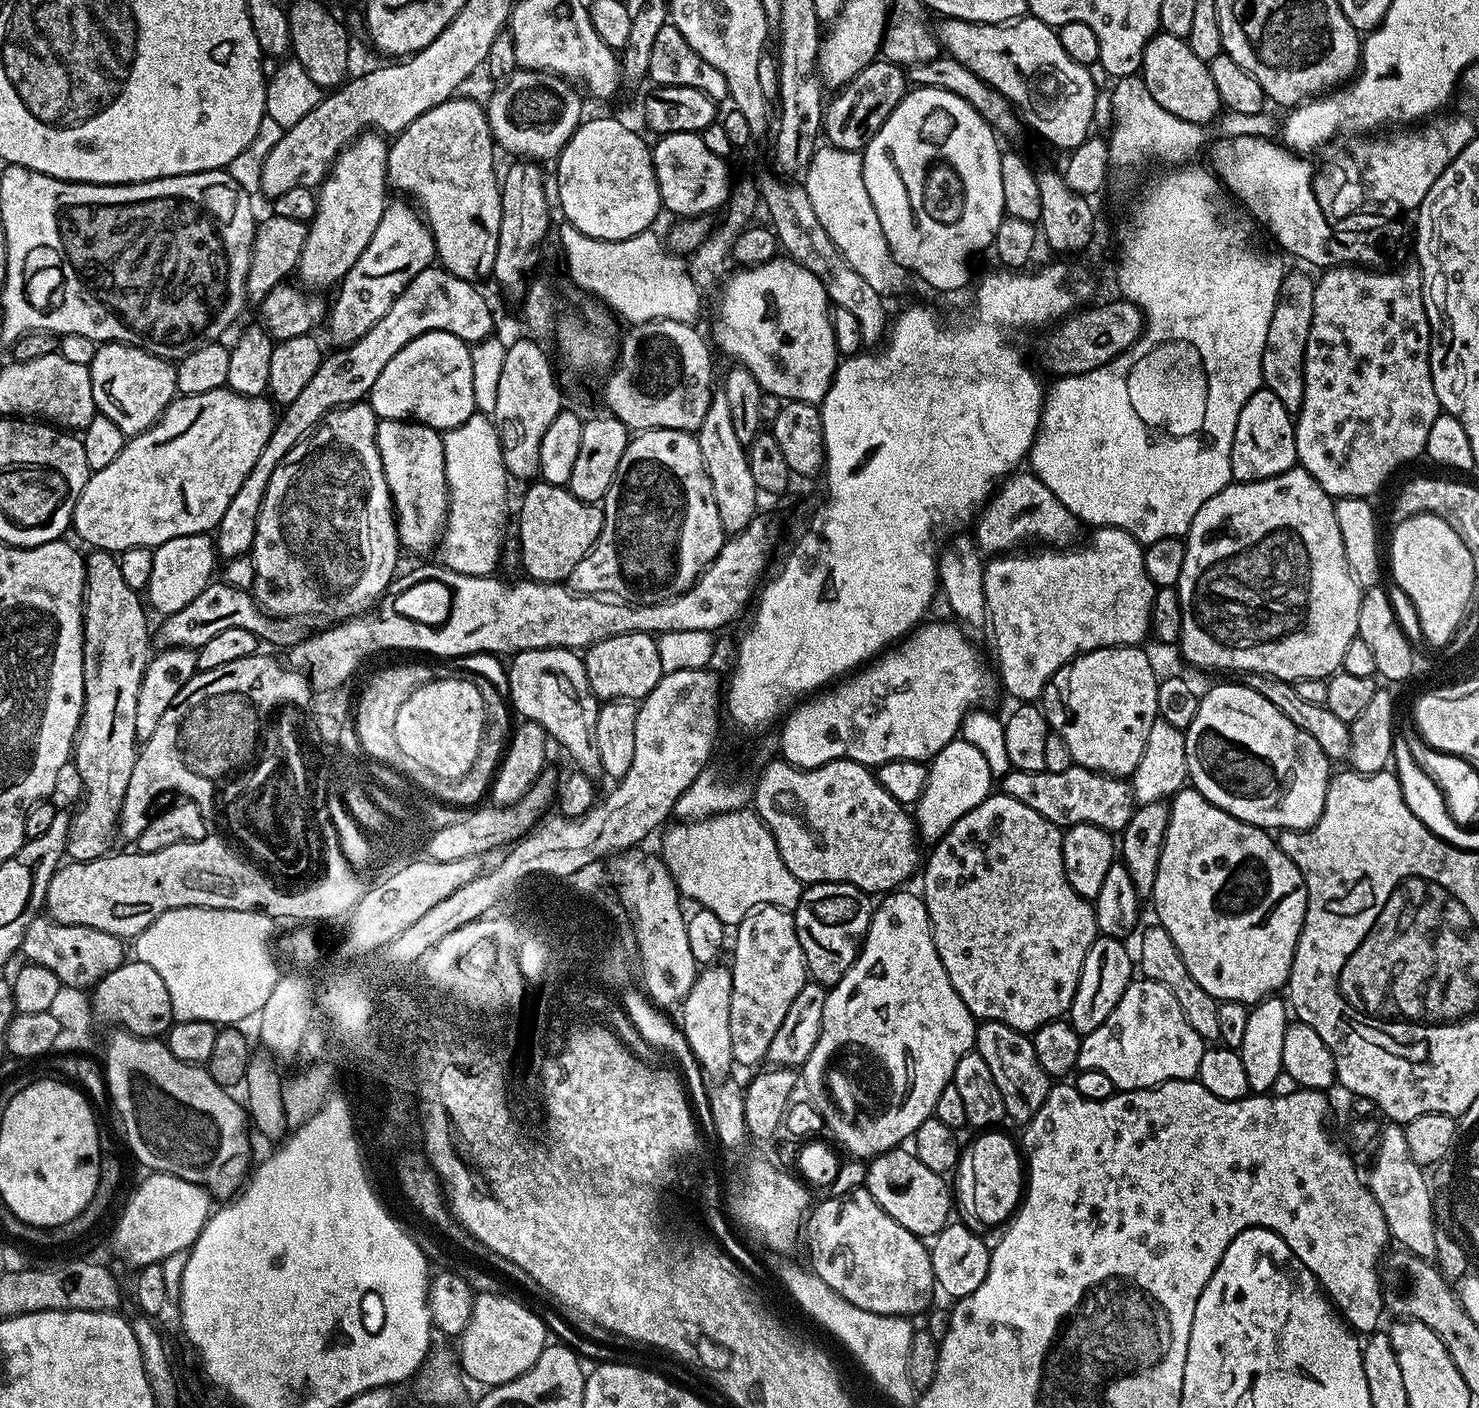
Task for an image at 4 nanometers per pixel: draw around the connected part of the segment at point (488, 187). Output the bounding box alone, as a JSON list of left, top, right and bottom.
[388,98,502,282]

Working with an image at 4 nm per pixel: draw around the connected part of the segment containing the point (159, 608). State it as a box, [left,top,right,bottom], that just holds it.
[146,535,218,617]

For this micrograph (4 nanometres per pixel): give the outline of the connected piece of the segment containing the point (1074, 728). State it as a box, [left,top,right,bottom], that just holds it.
[1042,646,1158,778]

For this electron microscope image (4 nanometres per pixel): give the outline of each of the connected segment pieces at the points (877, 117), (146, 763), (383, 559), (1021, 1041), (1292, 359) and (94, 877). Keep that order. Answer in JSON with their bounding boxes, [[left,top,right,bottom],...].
[[822,58,910,153],[118,708,189,842],[250,402,402,618],[974,1020,1050,1126],[1262,271,1315,414],[44,840,366,938]]

